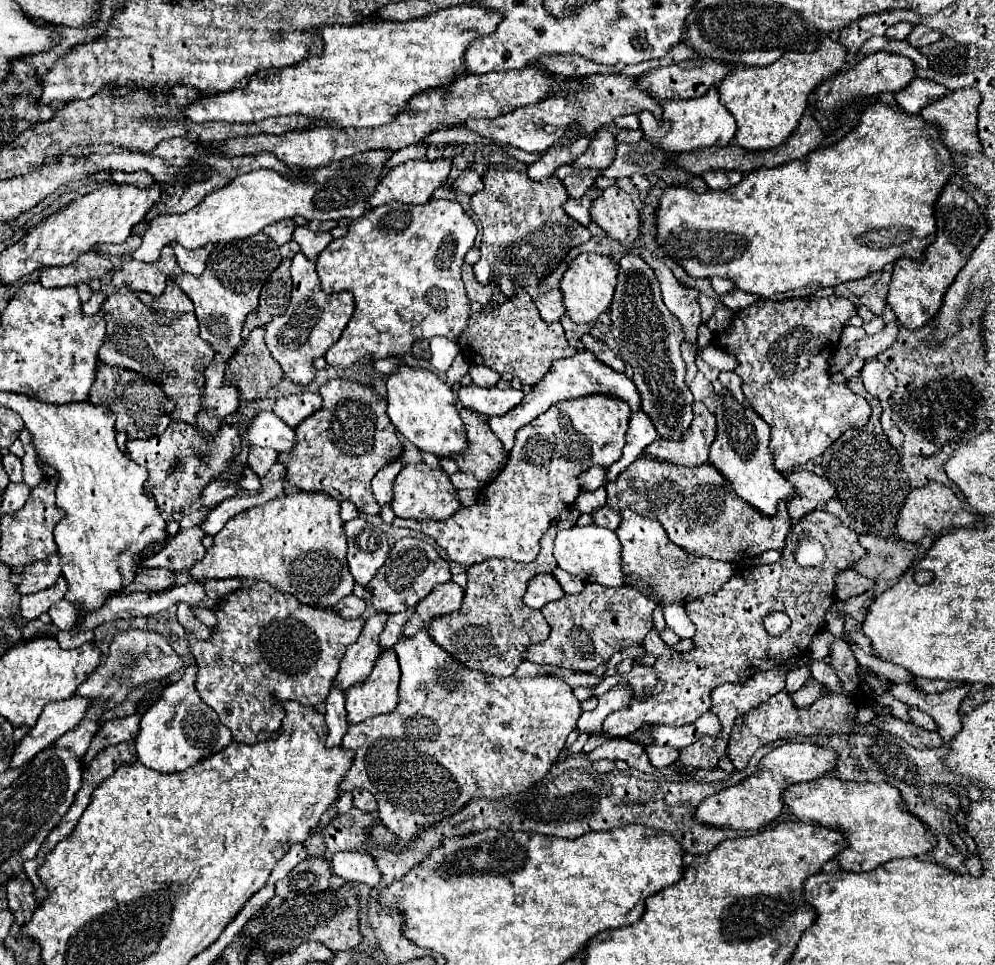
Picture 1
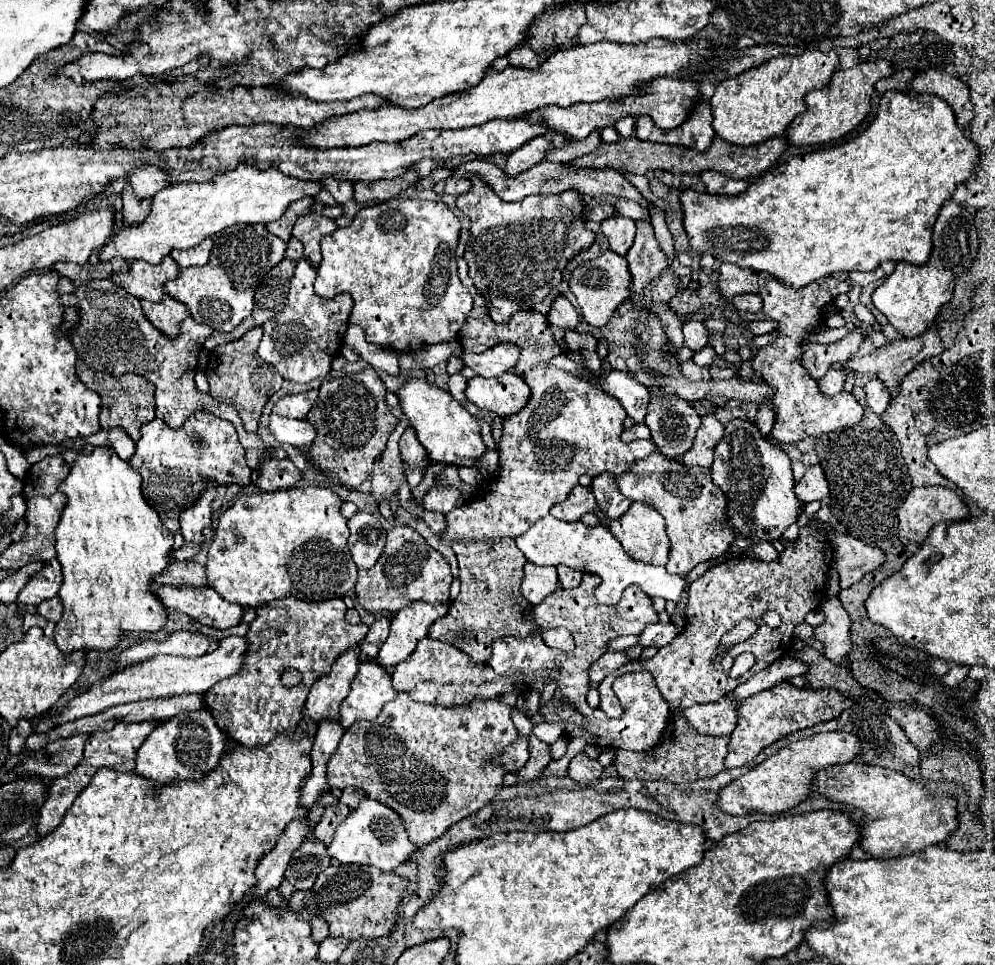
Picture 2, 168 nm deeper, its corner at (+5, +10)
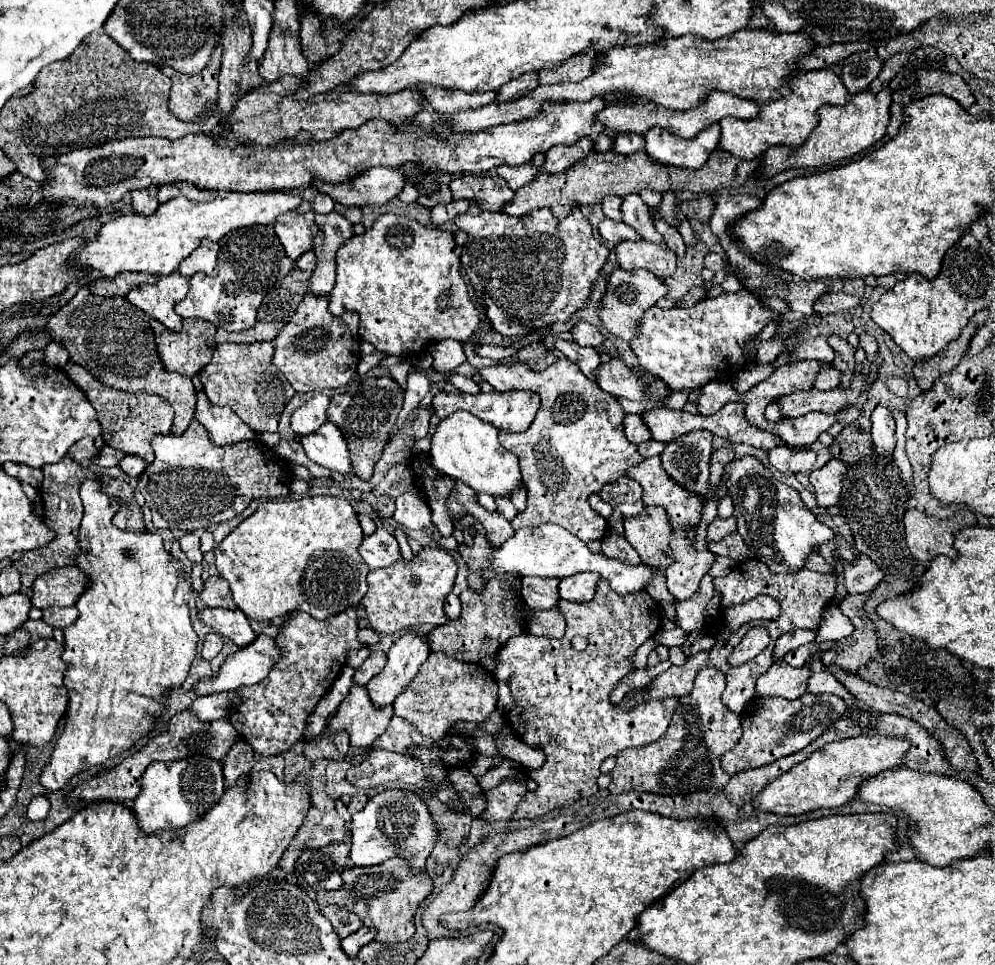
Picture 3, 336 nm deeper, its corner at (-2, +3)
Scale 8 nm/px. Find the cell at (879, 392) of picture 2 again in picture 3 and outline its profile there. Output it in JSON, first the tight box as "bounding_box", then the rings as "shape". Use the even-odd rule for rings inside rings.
{"bounding_box":[872,405,894,453],"shape":[[[878,405],[872,411],[872,441],[880,453],[892,453],[894,451],[894,417],[892,411],[886,405]]]}

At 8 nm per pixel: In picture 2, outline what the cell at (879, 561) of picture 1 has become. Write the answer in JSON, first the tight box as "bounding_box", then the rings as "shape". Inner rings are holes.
{"bounding_box":[833,536,885,590],"shape":[[[835,536],[833,566],[839,572],[841,590],[859,582],[867,572],[877,570],[885,562],[885,554],[879,548],[867,546],[851,536]]]}

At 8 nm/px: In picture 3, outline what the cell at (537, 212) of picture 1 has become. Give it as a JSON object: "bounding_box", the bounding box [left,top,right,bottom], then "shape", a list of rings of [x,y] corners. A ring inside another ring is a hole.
{"bounding_box":[454,203,608,335],"shape":[[[470,203],[468,211],[454,219],[454,223],[468,233],[470,243],[462,247],[462,267],[474,289],[482,291],[486,303],[486,315],[490,327],[502,335],[524,335],[528,331],[540,329],[554,321],[566,321],[574,311],[584,307],[592,283],[598,279],[598,271],[608,259],[608,247],[594,239],[590,221],[576,211],[562,221],[552,215],[552,211],[536,209],[522,217],[512,217],[508,213],[484,211],[478,203]]]}

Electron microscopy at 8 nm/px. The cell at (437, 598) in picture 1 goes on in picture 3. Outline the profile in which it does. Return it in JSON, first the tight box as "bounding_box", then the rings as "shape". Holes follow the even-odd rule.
{"bounding_box":[366,631,430,707],"shape":[[[408,631],[388,651],[386,667],[366,685],[370,699],[382,707],[396,699],[404,687],[418,675],[420,665],[428,659],[430,647],[426,635]]]}

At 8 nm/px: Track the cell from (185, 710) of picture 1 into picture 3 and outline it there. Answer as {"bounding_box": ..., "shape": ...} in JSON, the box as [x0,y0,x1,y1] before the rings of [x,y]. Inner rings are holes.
{"bounding_box":[134,755,224,833],"shape":[[[192,755],[174,763],[150,763],[142,775],[142,791],[134,799],[134,813],[144,833],[158,829],[178,829],[204,815],[224,793],[222,763],[216,759]]]}

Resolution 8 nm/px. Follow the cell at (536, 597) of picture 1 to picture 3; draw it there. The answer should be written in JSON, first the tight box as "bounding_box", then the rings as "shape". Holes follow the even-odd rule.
{"bounding_box":[522,577,560,611],"shape":[[[522,577],[522,597],[532,611],[556,609],[558,607],[558,583],[560,579],[544,577]]]}

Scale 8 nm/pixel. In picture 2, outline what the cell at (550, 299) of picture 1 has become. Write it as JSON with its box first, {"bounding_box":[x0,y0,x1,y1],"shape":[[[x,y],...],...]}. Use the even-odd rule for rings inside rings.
{"bounding_box":[549,296,581,330],"shape":[[[561,296],[553,302],[553,308],[549,312],[549,324],[559,326],[563,330],[575,330],[579,326],[579,322],[581,322],[581,318],[567,298]]]}

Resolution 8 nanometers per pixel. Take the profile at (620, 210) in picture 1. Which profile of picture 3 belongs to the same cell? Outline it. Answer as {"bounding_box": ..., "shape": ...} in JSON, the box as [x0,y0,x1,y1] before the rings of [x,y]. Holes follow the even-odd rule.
{"bounding_box":[614,241,676,279],"shape":[[[624,241],[614,247],[622,269],[648,269],[658,279],[668,279],[676,271],[676,255],[666,245],[648,241]]]}

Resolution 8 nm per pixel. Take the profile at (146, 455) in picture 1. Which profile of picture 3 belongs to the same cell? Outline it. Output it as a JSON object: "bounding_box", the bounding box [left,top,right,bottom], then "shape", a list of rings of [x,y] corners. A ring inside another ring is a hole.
{"bounding_box":[138,419,290,531],"shape":[[[192,419],[190,427],[184,435],[156,435],[152,439],[154,461],[146,465],[144,473],[138,477],[138,491],[144,495],[148,509],[152,511],[152,523],[156,529],[178,529],[178,531],[196,531],[208,527],[212,521],[222,523],[240,515],[252,499],[268,499],[268,497],[286,497],[290,485],[290,465],[268,449],[258,439],[232,443],[232,447],[216,447],[200,421]]]}

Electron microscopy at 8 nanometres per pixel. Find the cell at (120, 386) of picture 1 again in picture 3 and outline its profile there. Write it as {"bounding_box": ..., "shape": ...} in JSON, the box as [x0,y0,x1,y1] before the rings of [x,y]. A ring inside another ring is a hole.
{"bounding_box":[64,363,174,463],"shape":[[[66,363],[64,371],[86,393],[86,397],[98,411],[98,421],[102,427],[104,443],[128,455],[138,455],[150,463],[154,459],[154,453],[150,447],[152,437],[158,433],[170,433],[170,425],[174,419],[174,411],[170,403],[164,403],[160,395],[128,395],[126,391],[116,391],[100,383],[98,379],[94,379],[94,375],[84,371],[84,367],[80,367],[78,363]]]}

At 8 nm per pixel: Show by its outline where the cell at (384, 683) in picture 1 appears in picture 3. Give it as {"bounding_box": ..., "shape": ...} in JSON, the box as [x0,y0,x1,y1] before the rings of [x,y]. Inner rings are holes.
{"bounding_box":[330,685,392,749],"shape":[[[352,685],[346,699],[338,705],[336,717],[330,721],[330,731],[338,733],[340,729],[346,729],[350,733],[350,745],[364,749],[386,731],[392,713],[392,705],[376,707],[368,697],[366,687]]]}

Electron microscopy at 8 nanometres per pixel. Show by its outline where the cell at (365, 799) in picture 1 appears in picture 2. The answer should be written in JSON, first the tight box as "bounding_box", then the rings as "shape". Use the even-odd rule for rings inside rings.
{"bounding_box":[339,788,365,810],"shape":[[[345,788],[339,800],[345,802],[351,810],[355,810],[357,804],[359,804],[363,798],[365,798],[365,792],[361,792],[361,790],[357,790],[357,788]]]}

